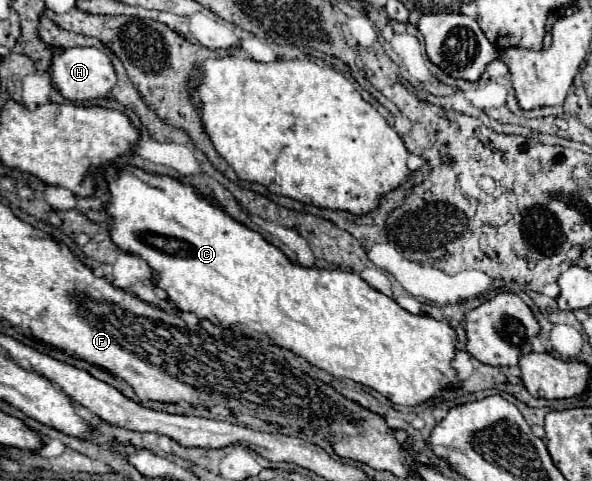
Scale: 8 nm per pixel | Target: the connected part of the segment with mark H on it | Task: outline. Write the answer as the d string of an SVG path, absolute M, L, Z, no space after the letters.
M73 47L73 49L59 49L55 53L51 65L51 79L65 99L79 103L79 101L93 101L93 99L107 97L117 83L117 73L113 69L111 59L99 49Z

